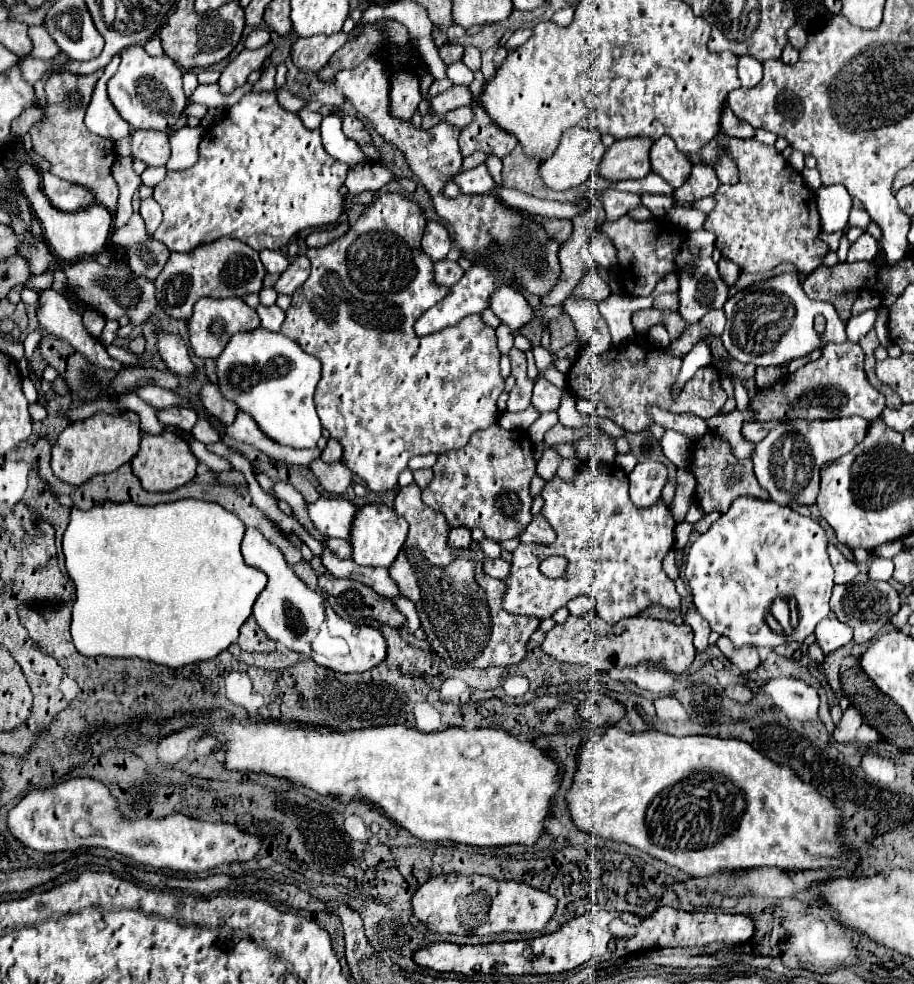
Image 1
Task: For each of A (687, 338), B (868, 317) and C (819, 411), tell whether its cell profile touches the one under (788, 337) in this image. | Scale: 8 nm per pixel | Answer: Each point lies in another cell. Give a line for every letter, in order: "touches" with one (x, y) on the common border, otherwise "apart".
A: touches (725, 321)
B: touches (846, 331)
C: touches (834, 342)

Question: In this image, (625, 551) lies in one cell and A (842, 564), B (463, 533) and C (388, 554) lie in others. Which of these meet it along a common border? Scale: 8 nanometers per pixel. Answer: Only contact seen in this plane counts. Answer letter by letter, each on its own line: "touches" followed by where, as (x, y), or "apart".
A: apart
B: apart
C: apart

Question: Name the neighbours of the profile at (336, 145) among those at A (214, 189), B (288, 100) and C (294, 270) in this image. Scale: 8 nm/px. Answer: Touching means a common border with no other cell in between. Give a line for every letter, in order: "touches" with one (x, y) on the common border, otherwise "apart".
A: touches (328, 151)
B: apart
C: apart

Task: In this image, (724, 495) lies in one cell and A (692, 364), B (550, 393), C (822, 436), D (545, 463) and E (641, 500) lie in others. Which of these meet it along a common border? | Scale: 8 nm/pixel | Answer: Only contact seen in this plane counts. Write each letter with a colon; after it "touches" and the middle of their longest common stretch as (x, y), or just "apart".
A: apart
B: apart
C: touches (757, 480)
D: apart
E: apart

